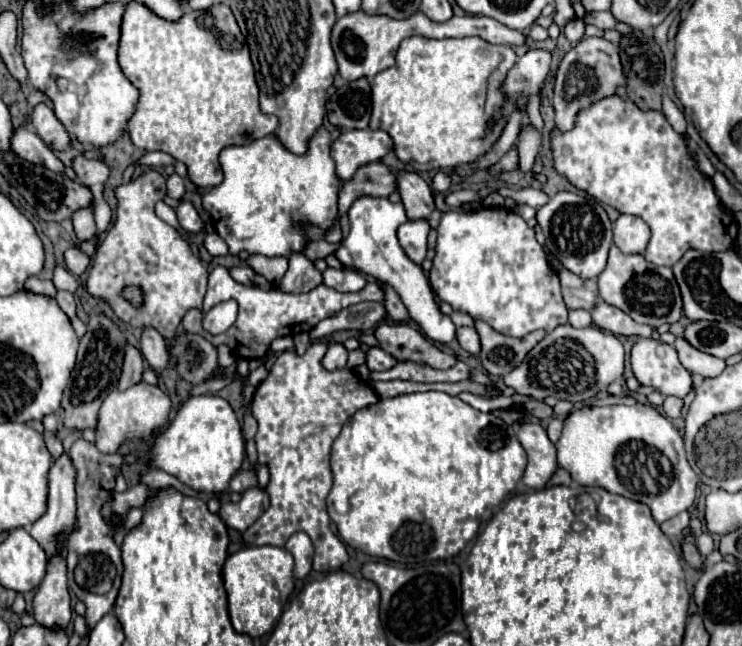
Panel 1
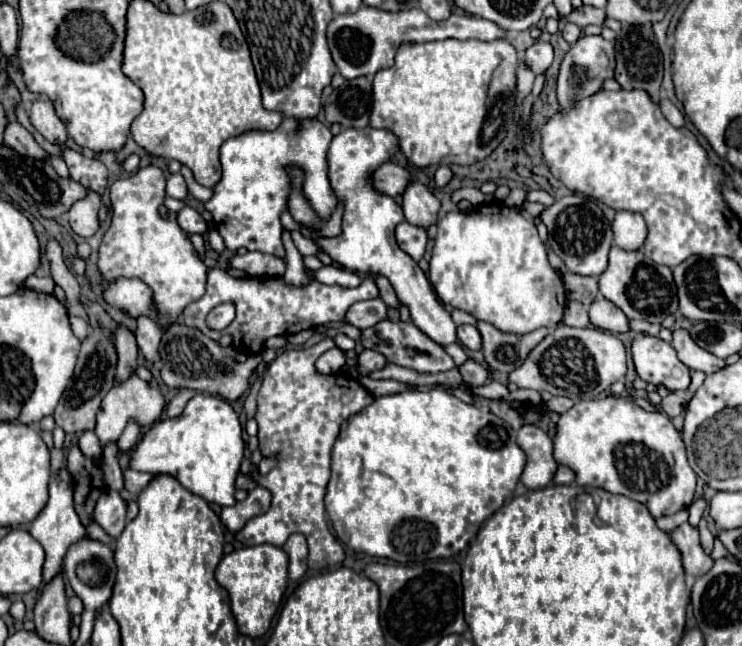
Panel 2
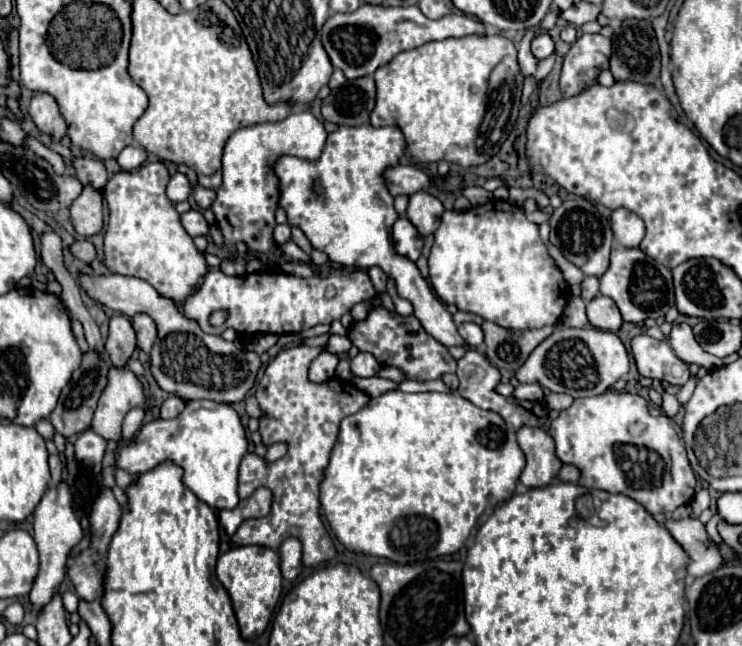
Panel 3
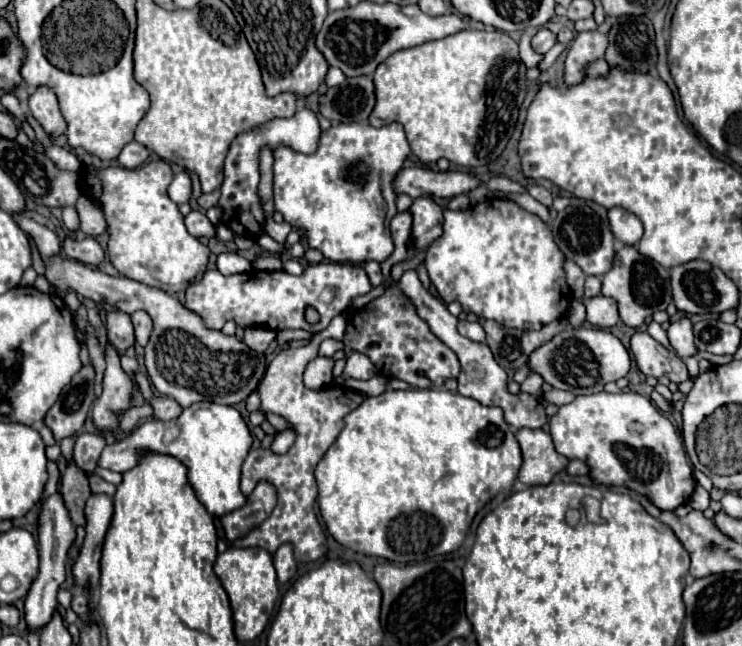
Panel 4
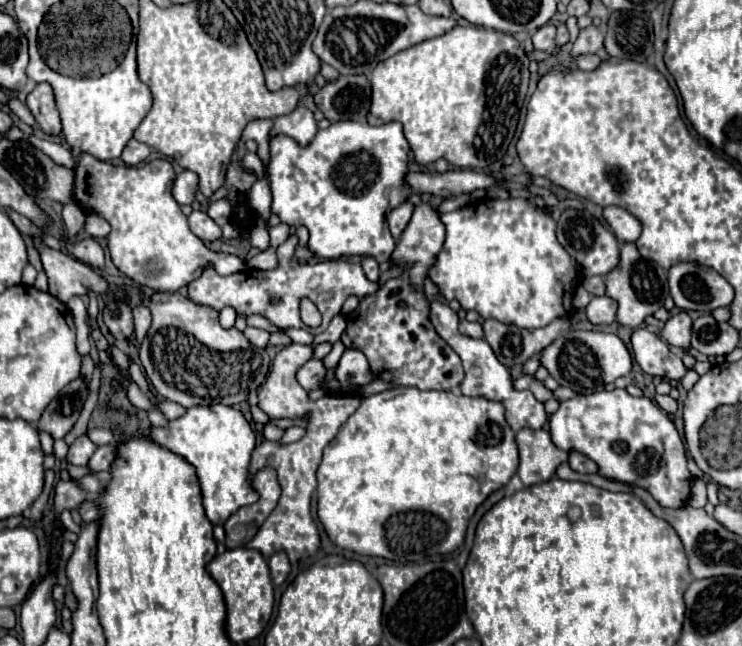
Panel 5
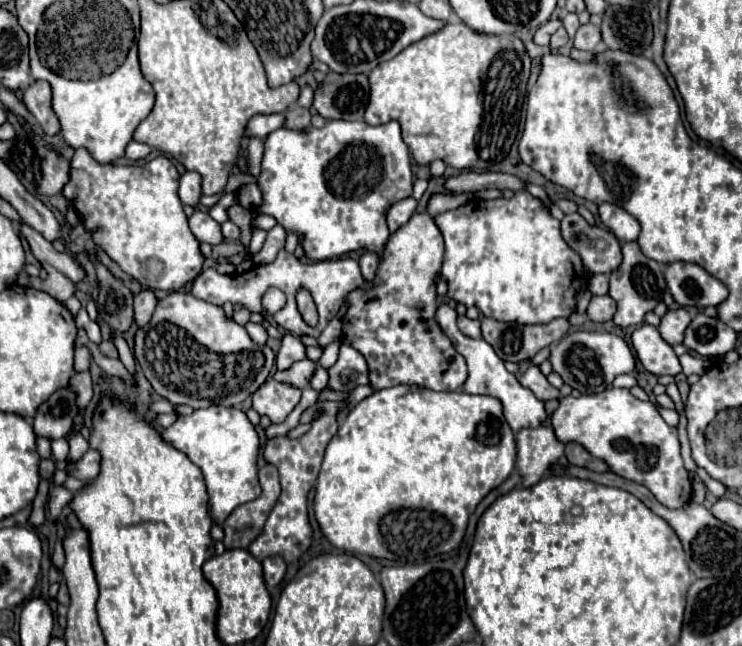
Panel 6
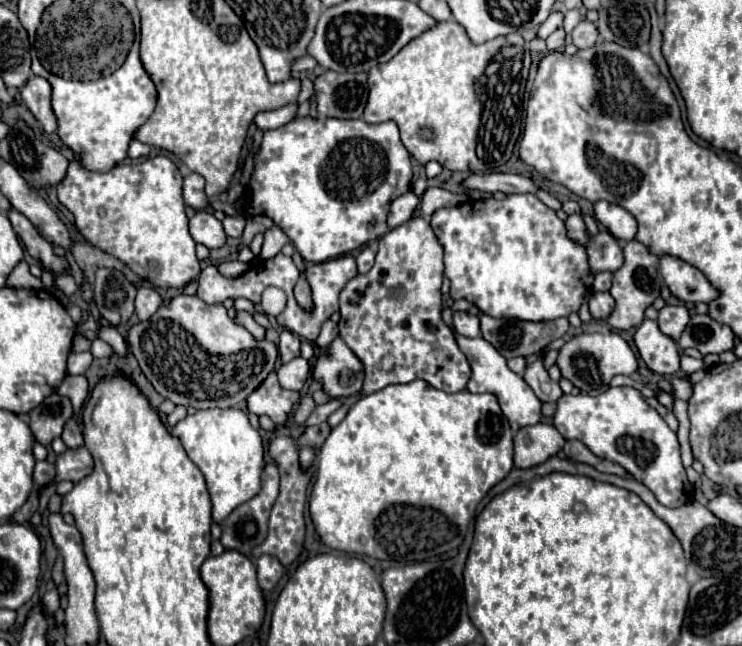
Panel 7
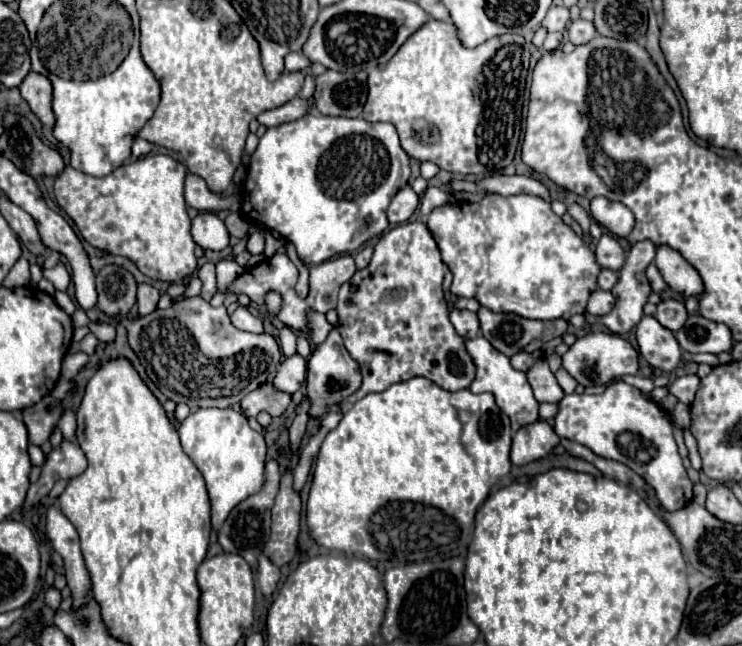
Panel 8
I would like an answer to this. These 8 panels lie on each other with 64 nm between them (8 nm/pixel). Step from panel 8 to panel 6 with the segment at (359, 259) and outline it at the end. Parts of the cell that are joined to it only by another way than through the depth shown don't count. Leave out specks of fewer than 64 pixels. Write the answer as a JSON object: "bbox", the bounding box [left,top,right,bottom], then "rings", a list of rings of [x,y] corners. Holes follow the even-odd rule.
{"bbox":[360,252,378,282],"rings":[[[364,252],[364,256],[360,258],[360,270],[368,282],[374,280],[376,268],[378,268],[378,256],[374,252]]]}

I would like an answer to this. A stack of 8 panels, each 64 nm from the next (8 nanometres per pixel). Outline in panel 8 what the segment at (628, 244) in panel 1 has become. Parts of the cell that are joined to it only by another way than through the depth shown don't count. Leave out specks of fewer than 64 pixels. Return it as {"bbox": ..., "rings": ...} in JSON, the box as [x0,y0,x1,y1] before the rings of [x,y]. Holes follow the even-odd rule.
{"bbox":[590,196,634,238],"rings":[[[598,196],[592,200],[590,212],[596,222],[606,226],[606,230],[610,230],[618,238],[628,238],[628,234],[634,228],[632,212],[628,208],[624,208],[624,204],[620,204],[620,202],[610,202],[610,200]]]}

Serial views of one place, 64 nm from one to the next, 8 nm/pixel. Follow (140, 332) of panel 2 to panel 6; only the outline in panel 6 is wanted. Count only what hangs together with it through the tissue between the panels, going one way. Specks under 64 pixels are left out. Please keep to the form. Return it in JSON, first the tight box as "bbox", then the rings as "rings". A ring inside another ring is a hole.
{"bbox":[134,290,158,328],"rings":[[[144,290],[134,298],[134,320],[136,320],[138,328],[144,328],[150,322],[156,302],[158,302],[158,298],[154,296],[152,290]]]}

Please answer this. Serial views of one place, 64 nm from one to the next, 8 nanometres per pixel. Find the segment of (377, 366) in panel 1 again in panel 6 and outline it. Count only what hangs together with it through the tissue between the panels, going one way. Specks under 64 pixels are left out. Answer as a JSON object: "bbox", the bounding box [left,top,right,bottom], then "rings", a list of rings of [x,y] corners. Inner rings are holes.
{"bbox":[328,344,368,392],"rings":[[[342,344],[338,362],[328,370],[330,374],[330,388],[340,392],[352,392],[360,384],[368,384],[368,364],[364,356],[354,350],[352,346]]]}

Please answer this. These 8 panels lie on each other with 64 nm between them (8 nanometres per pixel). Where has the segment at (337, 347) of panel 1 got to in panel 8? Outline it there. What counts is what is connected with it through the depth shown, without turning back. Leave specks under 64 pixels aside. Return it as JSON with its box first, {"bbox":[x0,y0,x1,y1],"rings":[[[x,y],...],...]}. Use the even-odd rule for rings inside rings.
{"bbox":[274,354,306,394],"rings":[[[294,354],[290,358],[286,358],[278,372],[276,372],[276,378],[274,378],[274,386],[282,392],[290,392],[294,394],[306,380],[306,360],[300,356],[300,354]]]}

